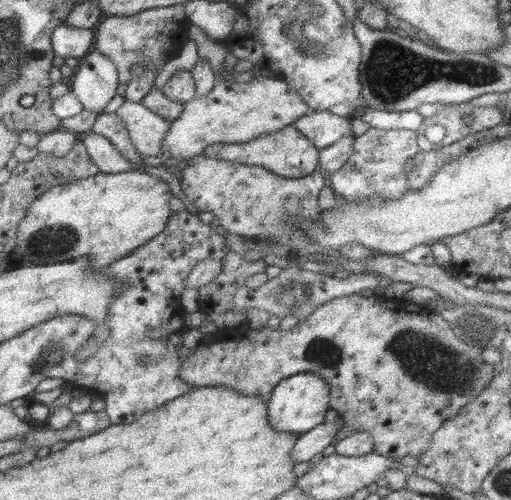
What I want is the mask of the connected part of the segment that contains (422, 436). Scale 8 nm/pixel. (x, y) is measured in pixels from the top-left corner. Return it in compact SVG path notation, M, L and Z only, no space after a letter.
M350 294L347 296L332 298L326 300L324 305L316 306L310 315L307 315L302 321L298 321L288 330L273 329L268 326L262 326L260 329L252 329L246 323L227 330L216 329L213 333L206 334L200 343L192 349L190 353L182 359L178 368L178 378L184 380L184 383L192 388L206 386L224 386L234 388L243 394L259 395L266 402L270 399L271 391L276 385L294 375L295 373L312 372L319 375L320 379L326 381L329 389L329 409L336 411L341 426L337 428L335 435L336 440L344 439L347 435L352 435L357 431L365 431L373 439L373 451L380 455L390 456L392 459L404 460L406 457L417 458L422 455L430 445L432 434L451 417L454 417L464 406L468 405L493 379L495 366L485 363L482 359L481 351L484 347L464 343L452 331L450 325L441 315L426 304L420 305L414 302L406 301L402 297L384 297L371 294L369 297L362 295Z

